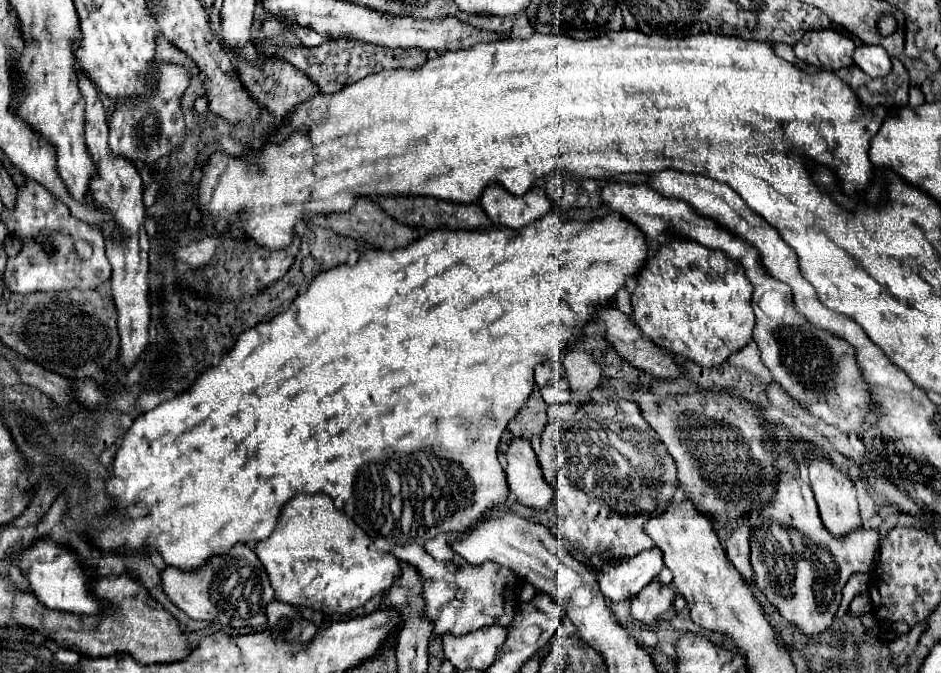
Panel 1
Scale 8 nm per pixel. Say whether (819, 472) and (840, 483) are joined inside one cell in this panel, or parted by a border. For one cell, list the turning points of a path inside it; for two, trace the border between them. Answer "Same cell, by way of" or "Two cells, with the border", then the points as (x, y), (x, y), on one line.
Same cell, by way of (839, 478)

